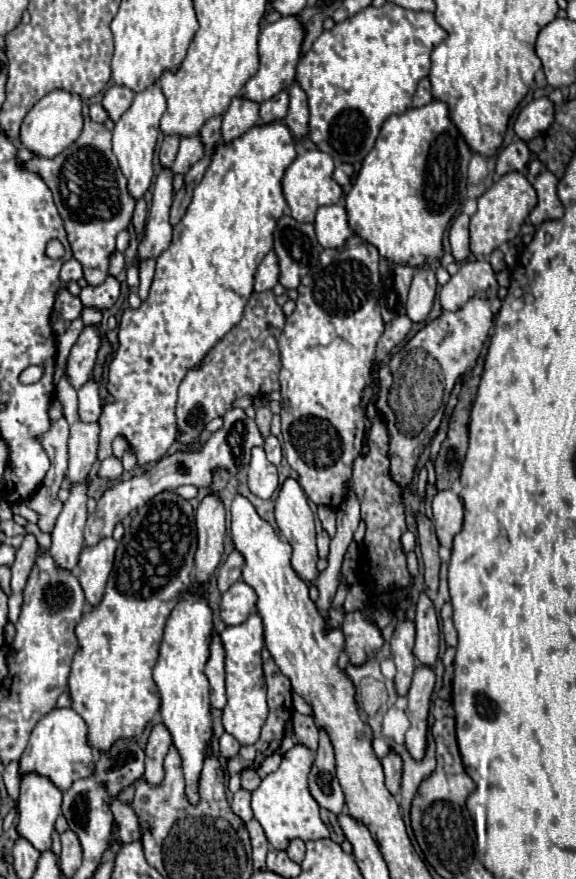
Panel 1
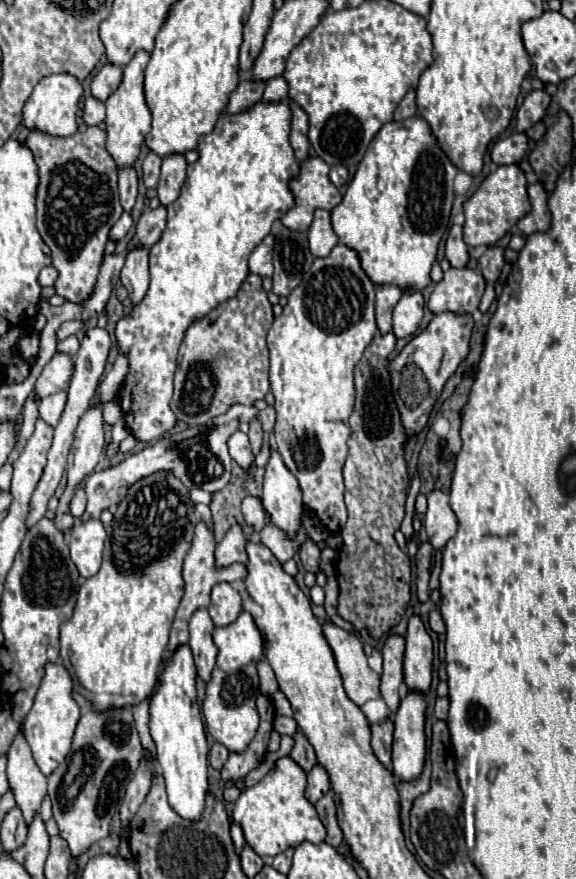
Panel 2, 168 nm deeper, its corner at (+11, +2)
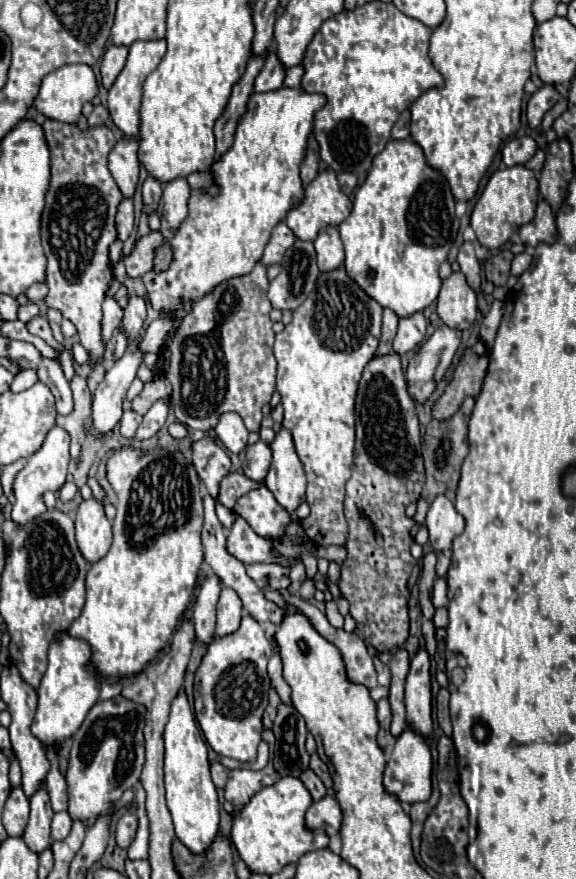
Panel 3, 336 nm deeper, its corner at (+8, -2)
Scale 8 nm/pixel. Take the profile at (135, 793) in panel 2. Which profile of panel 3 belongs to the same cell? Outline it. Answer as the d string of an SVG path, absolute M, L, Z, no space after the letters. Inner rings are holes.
M136 807L128 809L122 815L122 819L118 821L118 825L116 825L116 843L118 843L120 849L128 849L130 843L132 843L132 839L134 839L134 835L136 835L138 819L136 819L136 813L134 811L136 811Z

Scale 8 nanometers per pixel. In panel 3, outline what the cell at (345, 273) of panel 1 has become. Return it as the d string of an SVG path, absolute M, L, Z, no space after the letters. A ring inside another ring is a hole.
M340 267L330 273L320 273L316 281L316 289L294 311L292 323L286 325L284 331L276 333L276 343L274 343L274 357L278 361L276 389L280 391L282 405L284 405L282 425L292 431L296 453L304 463L304 471L308 477L306 503L310 507L310 515L298 519L294 513L286 511L276 503L274 495L265 485L262 485L242 495L234 505L234 513L244 517L260 537L282 539L286 533L286 525L298 523L314 545L322 545L322 547L346 545L348 523L344 519L342 503L344 503L344 485L350 477L352 461L354 461L354 399L356 399L360 375L378 349L380 325L382 325L382 307L346 275L344 267Z

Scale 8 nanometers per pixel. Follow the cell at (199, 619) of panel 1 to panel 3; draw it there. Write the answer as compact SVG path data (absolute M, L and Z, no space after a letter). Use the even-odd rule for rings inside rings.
M184 689L172 701L170 721L164 729L164 785L166 785L166 805L174 821L176 839L188 847L194 855L208 851L220 829L220 803L218 793L210 777L208 749L206 741L194 721L194 713L188 705Z

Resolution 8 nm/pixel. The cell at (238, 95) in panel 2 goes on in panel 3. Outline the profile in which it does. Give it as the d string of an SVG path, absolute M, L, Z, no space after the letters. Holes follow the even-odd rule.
M272 45L272 51L266 55L260 75L254 81L254 91L264 93L264 91L280 89L284 85L284 75L286 75L286 67L280 63L280 59L276 55L276 47Z

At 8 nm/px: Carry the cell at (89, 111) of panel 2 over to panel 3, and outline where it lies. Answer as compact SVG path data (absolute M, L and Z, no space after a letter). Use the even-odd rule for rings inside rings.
M96 105L96 107L92 109L92 113L88 115L88 125L92 125L92 127L96 127L96 125L104 125L109 118L109 110L106 109L104 105Z

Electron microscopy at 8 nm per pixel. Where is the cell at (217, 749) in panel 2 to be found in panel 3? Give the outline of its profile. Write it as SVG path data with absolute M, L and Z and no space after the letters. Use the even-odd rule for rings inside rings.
M214 763L214 765L210 767L210 771L212 771L212 781L214 781L214 785L220 787L220 789L224 789L230 771L228 771L224 765L220 765L220 763Z

